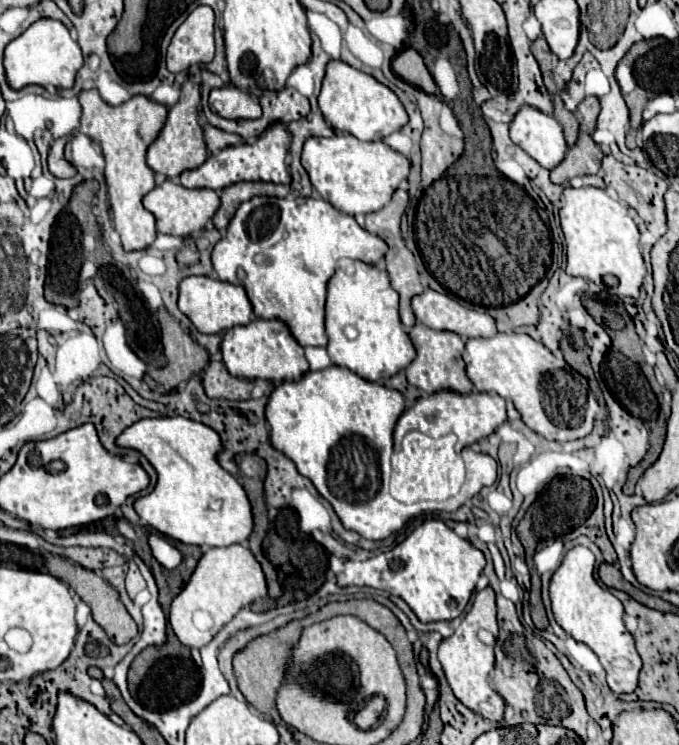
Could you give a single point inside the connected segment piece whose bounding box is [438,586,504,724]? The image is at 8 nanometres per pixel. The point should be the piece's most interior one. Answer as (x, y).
(467, 663)

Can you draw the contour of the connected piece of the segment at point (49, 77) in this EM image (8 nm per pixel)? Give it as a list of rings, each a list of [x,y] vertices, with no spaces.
[[[54,18],[36,20],[26,32],[14,38],[4,50],[4,68],[6,78],[12,88],[22,88],[28,84],[54,86],[54,88],[72,88],[74,76],[82,66],[82,50],[76,40],[72,40],[68,28]]]

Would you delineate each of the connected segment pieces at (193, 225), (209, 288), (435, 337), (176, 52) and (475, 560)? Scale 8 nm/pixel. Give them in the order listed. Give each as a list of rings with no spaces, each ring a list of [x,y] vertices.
[[[164,180],[160,186],[156,186],[154,190],[150,190],[144,196],[144,208],[154,214],[158,232],[172,234],[172,236],[190,236],[190,234],[202,230],[206,226],[206,222],[214,216],[214,212],[220,208],[220,198],[214,190],[208,190],[208,188],[188,190],[182,184]]]
[[[188,276],[180,282],[180,310],[190,318],[190,322],[204,334],[216,334],[238,324],[248,324],[252,320],[252,304],[242,286],[230,282],[214,280],[208,276]]]
[[[416,322],[410,330],[408,330],[414,348],[416,348],[416,358],[412,360],[412,364],[406,368],[406,376],[408,382],[420,390],[424,390],[426,394],[436,392],[438,388],[450,388],[456,392],[472,392],[474,386],[466,376],[464,370],[464,360],[462,350],[464,350],[464,340],[454,334],[454,332],[446,332],[446,330],[432,330],[428,326],[424,326],[422,322]]]
[[[198,6],[176,30],[168,50],[166,68],[184,72],[186,68],[210,62],[214,56],[214,12],[210,6]]]
[[[430,518],[394,550],[368,558],[364,562],[344,562],[344,572],[338,574],[338,586],[346,588],[362,580],[376,580],[378,590],[400,596],[412,608],[420,622],[452,620],[458,618],[468,604],[468,580],[472,596],[484,566],[486,558],[482,550],[478,550],[470,540],[456,536],[442,520]]]

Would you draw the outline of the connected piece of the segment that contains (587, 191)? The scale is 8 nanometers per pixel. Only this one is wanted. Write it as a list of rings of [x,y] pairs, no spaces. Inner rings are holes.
[[[564,188],[560,224],[566,238],[566,274],[592,280],[594,284],[622,296],[638,298],[646,266],[640,254],[640,232],[628,210],[600,188]]]

